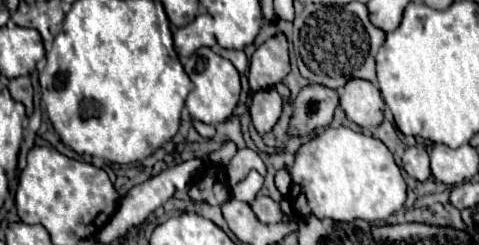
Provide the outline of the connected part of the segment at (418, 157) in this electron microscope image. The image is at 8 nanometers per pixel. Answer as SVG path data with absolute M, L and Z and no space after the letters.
M406 147L404 155L402 155L402 167L404 171L418 179L418 181L426 181L430 177L430 161L428 161L428 153L424 147Z

